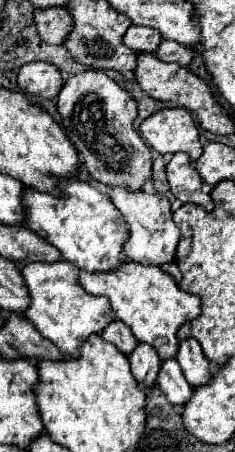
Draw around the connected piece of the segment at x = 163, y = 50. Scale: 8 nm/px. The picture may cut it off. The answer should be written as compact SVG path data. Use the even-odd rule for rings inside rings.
M162 41L156 51L156 57L164 63L180 63L182 67L188 67L192 61L192 49L174 41Z

